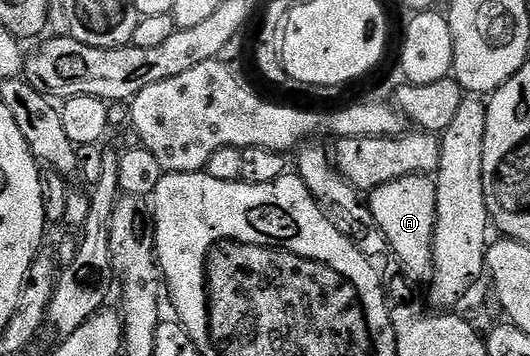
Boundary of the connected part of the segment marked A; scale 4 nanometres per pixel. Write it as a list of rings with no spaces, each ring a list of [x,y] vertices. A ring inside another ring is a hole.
[[[429,174],[409,175],[388,181],[369,192],[368,206],[376,225],[388,237],[388,245],[396,253],[402,266],[402,275],[411,284],[429,284],[434,278],[434,230],[436,229],[437,182]]]

